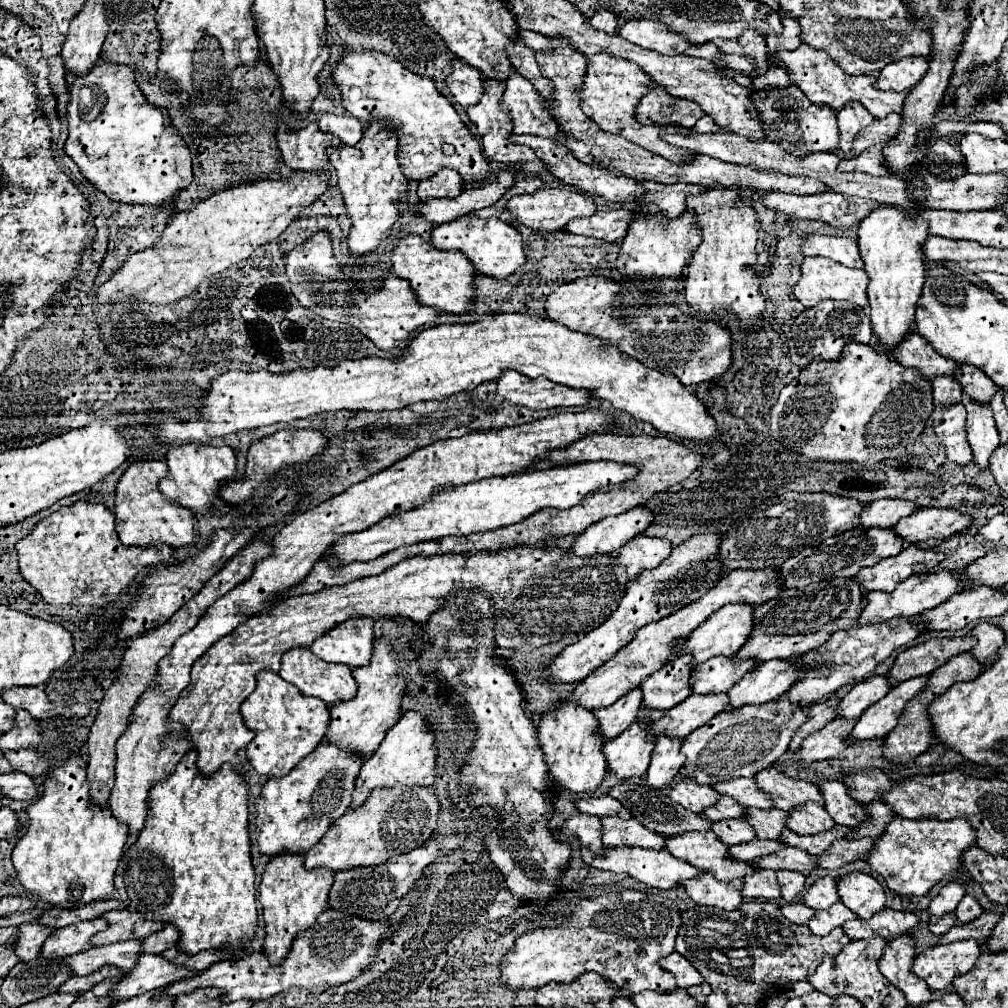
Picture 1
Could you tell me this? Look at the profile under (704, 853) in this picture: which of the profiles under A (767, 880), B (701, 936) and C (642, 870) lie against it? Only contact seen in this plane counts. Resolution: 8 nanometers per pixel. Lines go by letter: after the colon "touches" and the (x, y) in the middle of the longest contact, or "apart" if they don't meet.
A: touches (750, 874)
B: apart
C: touches (683, 860)

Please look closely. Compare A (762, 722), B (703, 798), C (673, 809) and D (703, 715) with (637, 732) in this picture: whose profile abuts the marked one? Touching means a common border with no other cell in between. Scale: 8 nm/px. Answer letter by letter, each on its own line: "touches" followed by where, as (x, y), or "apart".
A: apart
B: apart
C: touches (630, 777)
D: touches (647, 731)

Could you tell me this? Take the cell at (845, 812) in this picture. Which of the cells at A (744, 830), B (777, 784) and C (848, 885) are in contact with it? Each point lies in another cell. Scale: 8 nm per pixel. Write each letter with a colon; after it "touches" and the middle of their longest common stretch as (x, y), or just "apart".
A: apart
B: touches (821, 793)
C: apart

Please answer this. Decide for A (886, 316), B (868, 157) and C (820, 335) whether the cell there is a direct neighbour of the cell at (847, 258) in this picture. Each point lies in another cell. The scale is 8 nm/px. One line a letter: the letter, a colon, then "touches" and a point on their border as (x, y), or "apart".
A: touches (860, 254)
B: apart
C: apart

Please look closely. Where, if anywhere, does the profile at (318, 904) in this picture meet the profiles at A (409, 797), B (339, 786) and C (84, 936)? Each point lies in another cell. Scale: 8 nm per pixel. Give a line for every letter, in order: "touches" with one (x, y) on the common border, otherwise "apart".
A: touches (315, 868)
B: touches (287, 853)
C: apart

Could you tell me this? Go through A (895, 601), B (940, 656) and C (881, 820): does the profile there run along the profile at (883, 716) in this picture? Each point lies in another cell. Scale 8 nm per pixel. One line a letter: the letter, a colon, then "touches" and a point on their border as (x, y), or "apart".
A: apart
B: touches (907, 679)
C: apart

